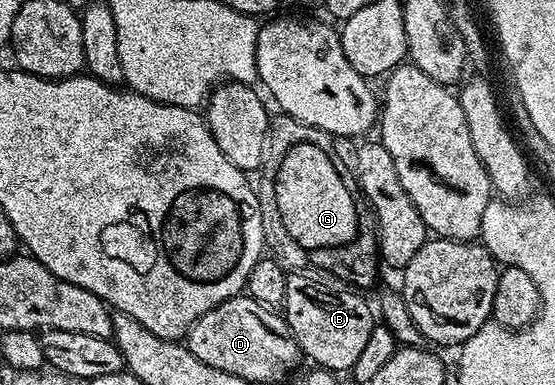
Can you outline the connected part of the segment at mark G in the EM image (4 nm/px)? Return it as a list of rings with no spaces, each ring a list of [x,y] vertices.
[[[300,143],[294,145],[285,156],[282,157],[281,169],[277,174],[274,182],[274,190],[276,189],[276,211],[280,214],[279,226],[283,230],[283,234],[289,239],[292,238],[294,242],[300,247],[305,247],[305,252],[310,253],[316,248],[331,247],[333,243],[340,243],[340,239],[348,239],[348,235],[352,235],[352,198],[350,198],[349,184],[344,184],[341,168],[338,166],[337,160],[331,154],[323,152],[316,143]]]

